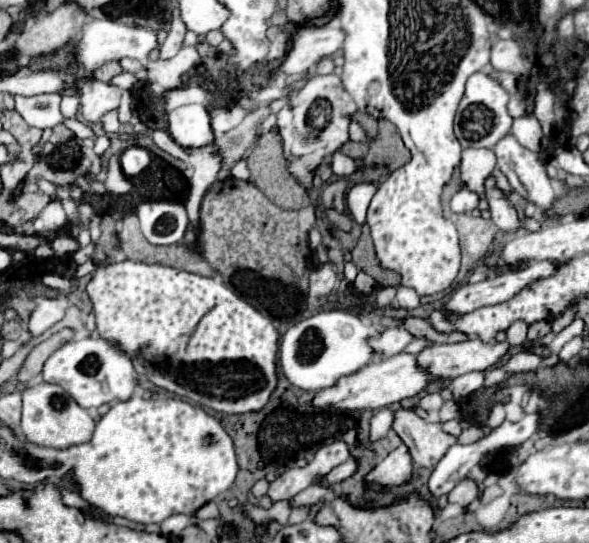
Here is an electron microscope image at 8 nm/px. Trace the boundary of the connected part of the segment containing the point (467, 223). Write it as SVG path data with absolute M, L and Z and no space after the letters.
M454 213L452 223L456 225L460 233L460 247L462 247L462 269L460 269L458 279L464 279L468 271L480 259L484 259L498 227L490 223L490 219L484 221L482 217L474 217L472 213L462 213L462 215Z

